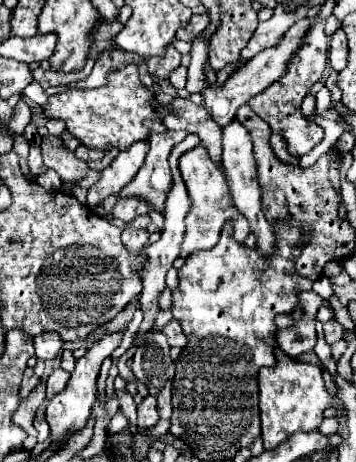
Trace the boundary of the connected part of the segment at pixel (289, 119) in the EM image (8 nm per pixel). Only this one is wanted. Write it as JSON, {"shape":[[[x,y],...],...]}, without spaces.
{"shape":[[[311,27],[311,31],[305,35],[301,47],[297,49],[297,55],[291,59],[287,75],[281,81],[267,87],[265,91],[261,91],[261,95],[255,95],[253,99],[249,99],[249,107],[253,107],[253,111],[269,123],[271,131],[283,135],[283,139],[287,141],[287,149],[293,157],[303,157],[323,139],[323,129],[319,125],[313,125],[303,115],[301,103],[303,103],[305,95],[309,93],[311,85],[323,77],[323,71],[327,69],[327,55],[329,55],[329,41],[327,41],[325,31]]]}

